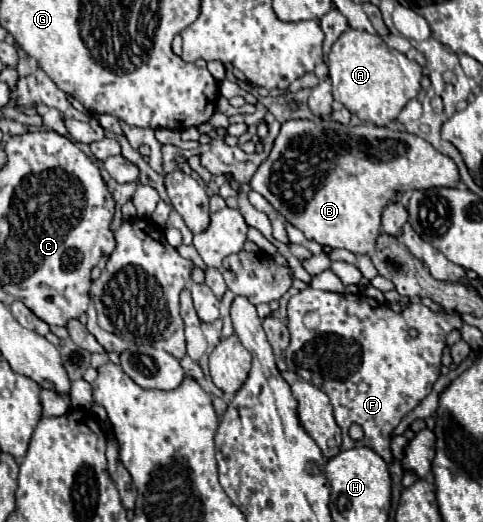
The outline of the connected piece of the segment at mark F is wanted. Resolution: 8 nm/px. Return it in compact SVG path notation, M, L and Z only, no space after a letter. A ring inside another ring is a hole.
M306 287L288 301L290 345L284 351L284 361L290 371L298 373L308 383L314 383L330 397L336 423L342 429L342 449L370 447L386 463L392 463L390 435L402 417L412 411L426 395L430 395L432 385L440 377L440 357L442 349L446 347L446 337L458 327L462 327L462 319L458 315L432 311L422 303L408 303L400 313L394 313L390 307L380 305L362 293L346 295ZM410 327L418 331L418 337L408 335ZM352 423L358 423L364 429L362 441L352 441L348 437Z

